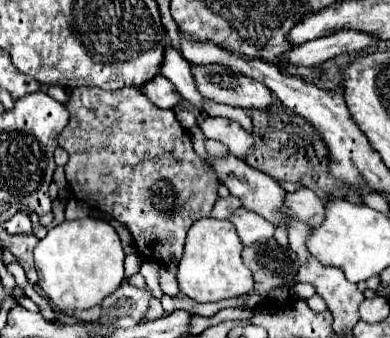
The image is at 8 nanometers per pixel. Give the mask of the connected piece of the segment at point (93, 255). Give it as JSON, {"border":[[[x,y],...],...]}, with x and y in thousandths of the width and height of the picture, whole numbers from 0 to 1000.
{"border":[[[192,648],[131,672],[90,731],[100,843],[126,891],[162,926],[218,920],[259,902],[315,837],[315,731],[295,678],[259,648]]]}

